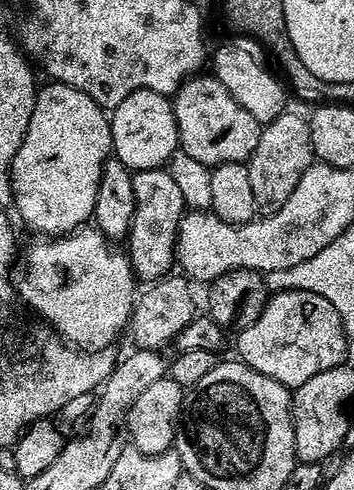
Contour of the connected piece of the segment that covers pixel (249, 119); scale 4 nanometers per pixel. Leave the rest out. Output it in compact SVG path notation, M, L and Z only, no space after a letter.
M199 73L187 79L174 92L172 102L178 130L178 146L182 153L211 169L222 163L246 163L249 160L250 154L256 149L256 141L260 141L263 124L258 123L256 117L252 117L252 113L244 109L244 105L237 103L232 93L228 93L228 89L224 89L224 85L220 85L220 81L213 74Z

